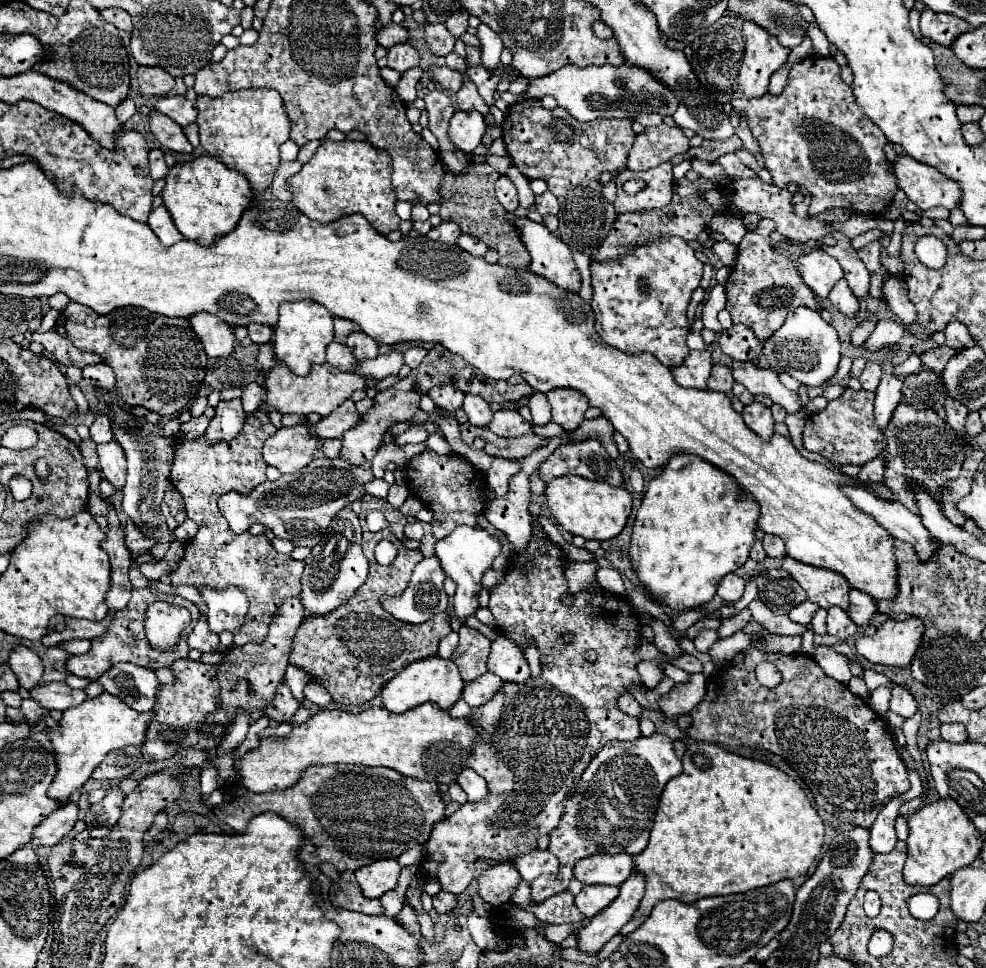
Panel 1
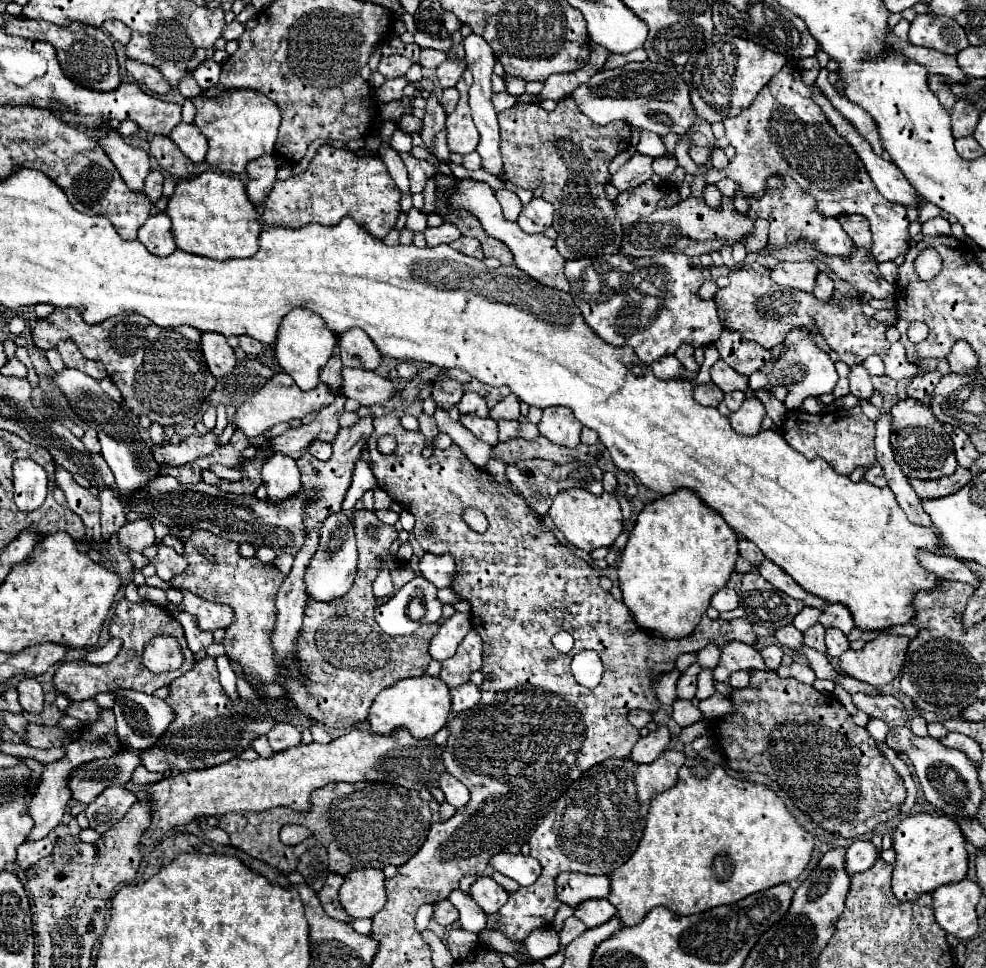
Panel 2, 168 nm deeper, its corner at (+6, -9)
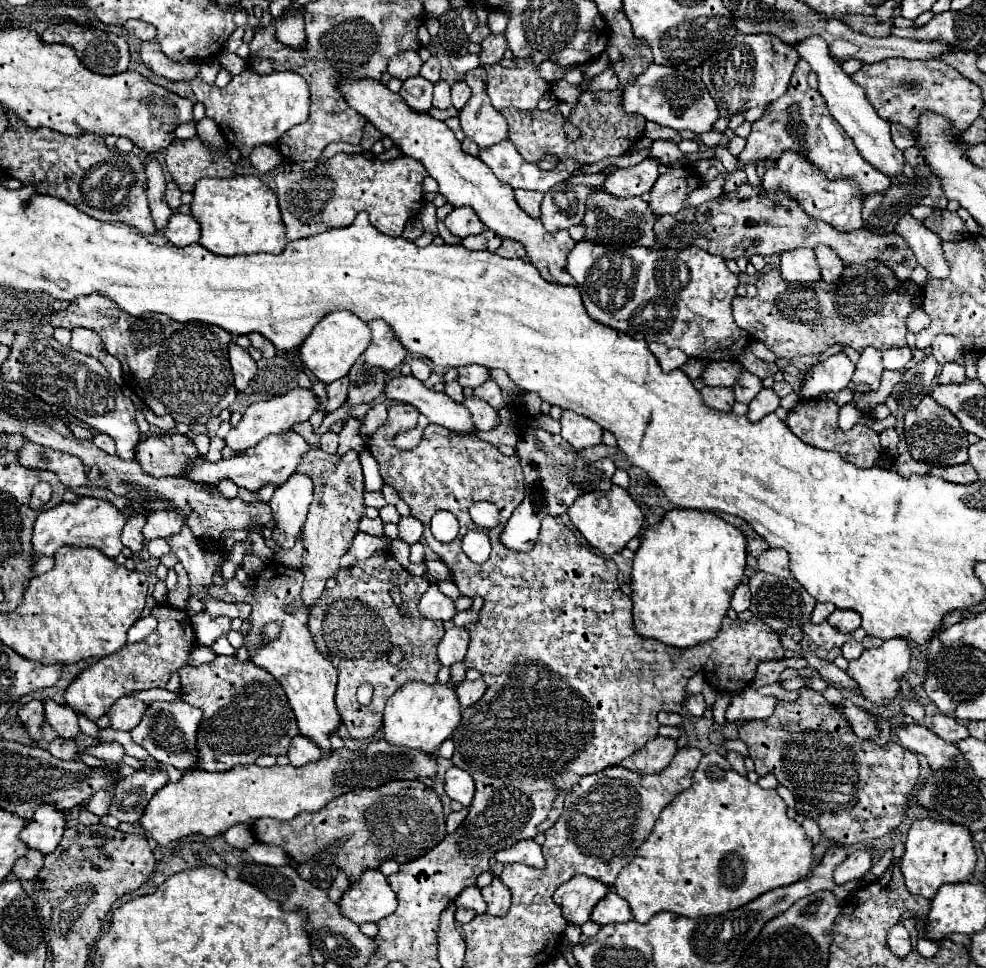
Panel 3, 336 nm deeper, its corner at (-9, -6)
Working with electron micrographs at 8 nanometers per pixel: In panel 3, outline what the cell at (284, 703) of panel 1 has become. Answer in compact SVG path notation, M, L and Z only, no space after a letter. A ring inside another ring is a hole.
M296 736L296 740L292 740L292 748L288 750L288 758L290 758L292 766L300 768L314 760L320 760L322 750L318 750L316 744L312 744L312 740L308 740L304 736Z

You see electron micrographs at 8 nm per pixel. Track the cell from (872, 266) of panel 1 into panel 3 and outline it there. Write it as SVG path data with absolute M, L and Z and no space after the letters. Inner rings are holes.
M920 162L914 168L914 178L906 178L898 184L894 182L886 192L872 192L864 198L864 206L862 206L864 228L868 228L870 232L876 232L876 234L894 232L896 222L902 218L902 214L906 214L916 204L924 204L924 206L932 206L932 208L946 208L946 204L948 204L938 176L932 172L932 168L926 162Z

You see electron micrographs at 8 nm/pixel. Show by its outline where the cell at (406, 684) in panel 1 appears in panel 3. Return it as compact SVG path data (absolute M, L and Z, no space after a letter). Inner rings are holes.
M404 684L386 702L382 734L388 744L434 752L458 728L460 712L456 692L448 684Z

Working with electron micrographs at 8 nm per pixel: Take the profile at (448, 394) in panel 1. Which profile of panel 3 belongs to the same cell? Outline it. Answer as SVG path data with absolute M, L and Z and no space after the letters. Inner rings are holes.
M470 364L470 366L462 366L458 368L458 382L460 386L470 386L470 388L476 388L480 386L482 382L486 382L490 376L488 376L488 368L484 366L478 366L478 364Z

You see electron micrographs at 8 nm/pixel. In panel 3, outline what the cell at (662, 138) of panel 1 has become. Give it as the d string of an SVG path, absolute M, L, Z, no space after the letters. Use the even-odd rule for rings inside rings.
M646 158L638 166L618 168L616 172L612 172L606 178L602 190L618 198L642 196L644 192L650 192L656 178L658 178L658 162L654 158Z

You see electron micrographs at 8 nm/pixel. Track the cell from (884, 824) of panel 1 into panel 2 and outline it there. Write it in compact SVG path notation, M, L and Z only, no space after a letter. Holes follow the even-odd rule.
M859 839L855 841L849 849L847 849L847 871L849 873L857 873L857 871L865 871L869 867L873 867L873 863L879 859L879 851L877 847L869 841L869 839Z

